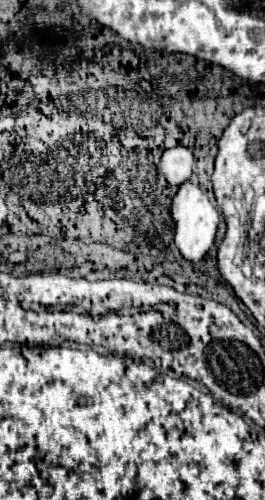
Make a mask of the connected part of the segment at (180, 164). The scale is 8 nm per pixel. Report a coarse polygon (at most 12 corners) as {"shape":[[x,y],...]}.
{"shape":[[182,145],[168,149],[160,161],[172,187],[190,179],[192,151]]}

